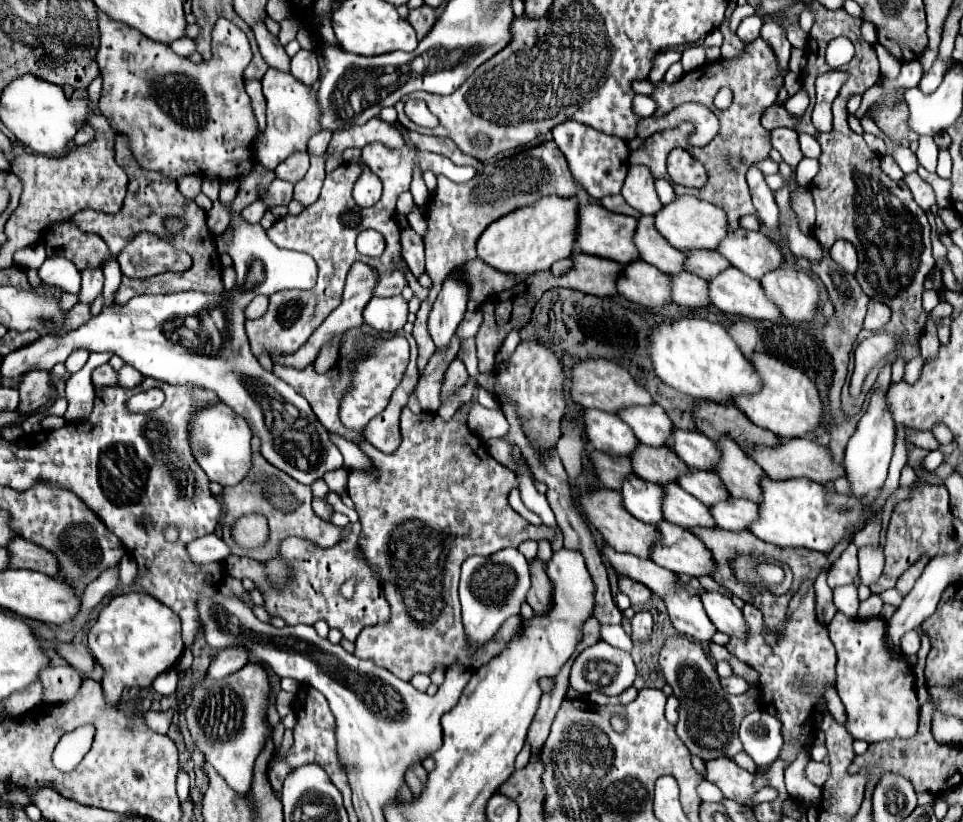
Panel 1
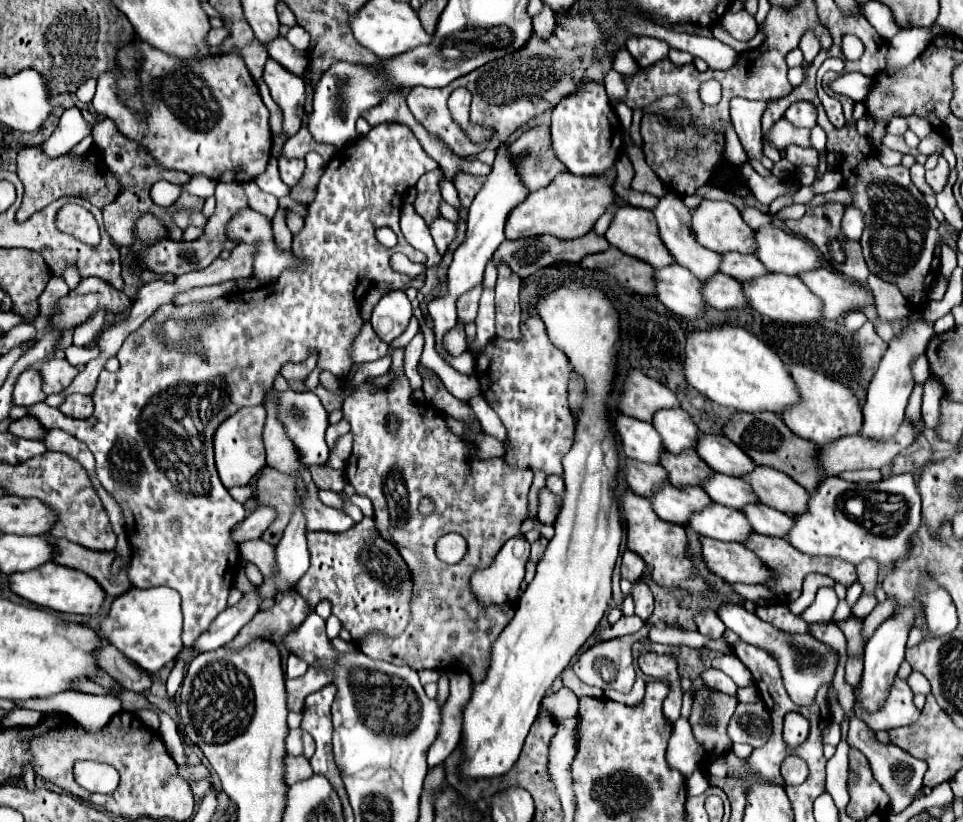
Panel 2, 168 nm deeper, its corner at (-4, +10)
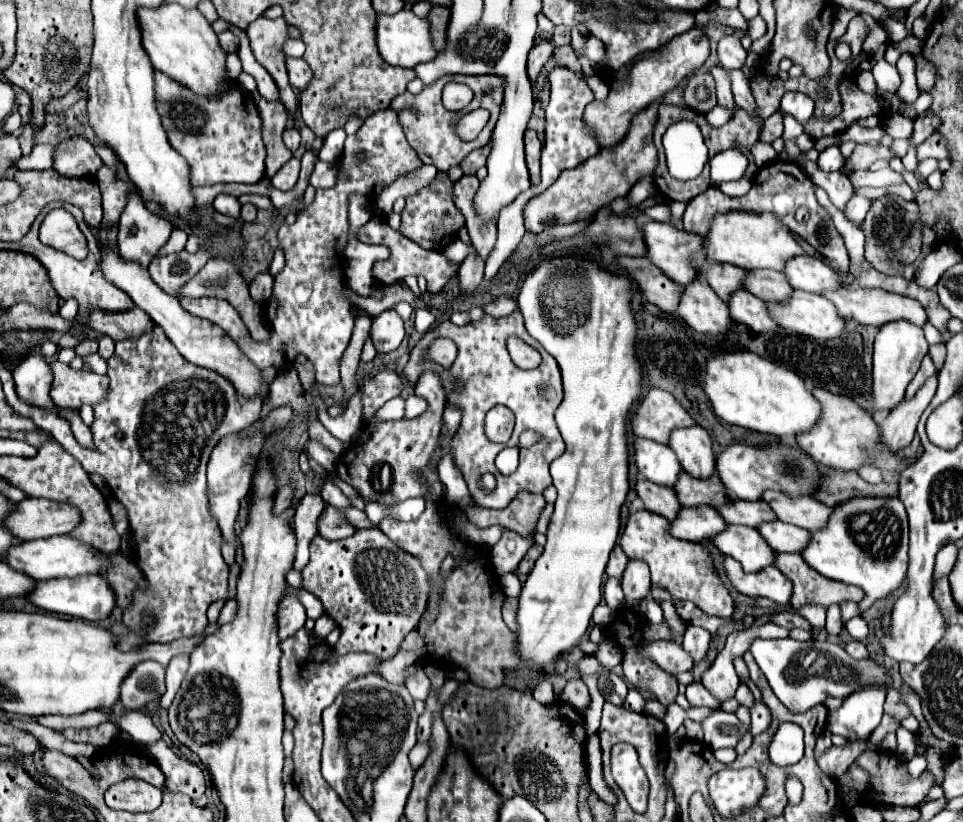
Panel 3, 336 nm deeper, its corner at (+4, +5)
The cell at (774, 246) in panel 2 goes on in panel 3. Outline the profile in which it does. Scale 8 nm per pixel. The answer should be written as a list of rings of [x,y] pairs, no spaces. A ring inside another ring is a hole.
[[[808,254],[788,258],[784,266],[784,274],[792,288],[808,290],[816,294],[824,290],[836,290],[836,286],[842,284],[838,272],[834,272],[824,260]]]

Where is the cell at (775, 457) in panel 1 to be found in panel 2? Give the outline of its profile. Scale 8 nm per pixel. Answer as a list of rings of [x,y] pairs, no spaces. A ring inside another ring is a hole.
[[[908,419],[902,421],[900,429],[896,435],[892,435],[888,441],[872,441],[870,437],[862,437],[862,435],[854,435],[854,437],[842,437],[830,445],[824,445],[820,447],[820,463],[822,467],[826,469],[826,473],[832,473],[832,475],[840,475],[842,471],[854,471],[854,469],[882,469],[884,465],[892,463],[892,459],[906,451],[914,441],[916,437],[922,433],[924,429],[924,421],[920,419],[918,423],[912,423]]]

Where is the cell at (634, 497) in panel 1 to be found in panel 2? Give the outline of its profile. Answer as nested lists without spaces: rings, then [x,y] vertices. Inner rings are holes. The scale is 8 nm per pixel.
[[[664,485],[650,501],[660,519],[682,527],[688,527],[688,517],[692,517],[692,513],[698,513],[712,503],[702,487],[676,489],[674,485]]]

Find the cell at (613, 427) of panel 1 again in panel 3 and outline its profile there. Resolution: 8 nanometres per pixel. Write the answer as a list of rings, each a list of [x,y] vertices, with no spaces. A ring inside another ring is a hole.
[[[634,436],[634,464],[642,476],[654,484],[672,488],[682,466],[666,444]]]

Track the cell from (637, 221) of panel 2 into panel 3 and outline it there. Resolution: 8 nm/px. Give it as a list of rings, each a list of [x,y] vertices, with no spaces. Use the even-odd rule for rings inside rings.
[[[648,222],[642,226],[642,238],[646,244],[646,258],[660,268],[676,284],[692,282],[696,272],[688,262],[692,250],[702,250],[700,236],[688,234],[662,222]]]

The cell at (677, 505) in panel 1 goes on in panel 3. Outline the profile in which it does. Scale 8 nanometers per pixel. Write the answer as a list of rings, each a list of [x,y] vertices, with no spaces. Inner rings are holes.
[[[728,524],[726,530],[714,534],[710,542],[722,554],[738,560],[744,570],[762,570],[764,566],[772,566],[774,550],[764,542],[756,528]]]

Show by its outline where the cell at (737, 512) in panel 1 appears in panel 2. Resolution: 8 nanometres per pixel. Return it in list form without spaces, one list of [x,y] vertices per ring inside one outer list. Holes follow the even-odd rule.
[[[748,505],[744,509],[744,515],[748,517],[750,525],[754,527],[756,533],[760,535],[770,535],[770,537],[786,537],[788,529],[792,529],[792,517],[786,513],[780,513],[768,505]]]

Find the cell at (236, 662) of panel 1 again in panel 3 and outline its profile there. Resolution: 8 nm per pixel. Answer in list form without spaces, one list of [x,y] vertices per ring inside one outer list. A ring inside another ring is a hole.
[[[286,596],[278,604],[276,618],[278,618],[278,636],[280,636],[280,642],[282,642],[282,640],[294,636],[300,628],[304,628],[304,624],[306,624],[306,610],[298,602],[298,598]]]

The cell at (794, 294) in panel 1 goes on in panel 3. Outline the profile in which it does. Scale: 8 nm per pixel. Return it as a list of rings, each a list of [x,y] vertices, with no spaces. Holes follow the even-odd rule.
[[[840,286],[838,290],[828,290],[828,292],[822,292],[824,298],[828,298],[840,318],[844,318],[846,322],[848,320],[854,320],[858,324],[872,324],[872,326],[884,326],[892,320],[910,320],[918,326],[922,326],[928,318],[926,318],[926,312],[922,312],[922,306],[912,300],[912,298],[904,298],[904,296],[898,296],[898,294],[892,294],[892,292],[886,292],[886,290],[880,290],[880,288],[850,288],[850,286]]]

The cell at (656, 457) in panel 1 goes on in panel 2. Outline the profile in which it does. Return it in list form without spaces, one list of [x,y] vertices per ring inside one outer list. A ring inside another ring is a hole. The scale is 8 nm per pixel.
[[[686,449],[678,455],[664,451],[662,453],[662,467],[670,475],[670,483],[674,487],[690,487],[698,485],[702,487],[704,481],[712,475],[712,469],[698,457],[694,449]]]

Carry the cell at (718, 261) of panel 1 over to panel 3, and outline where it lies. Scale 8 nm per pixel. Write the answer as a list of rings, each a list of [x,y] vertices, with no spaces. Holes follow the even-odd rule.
[[[750,270],[744,278],[744,288],[766,302],[780,302],[792,294],[784,274],[778,270]]]

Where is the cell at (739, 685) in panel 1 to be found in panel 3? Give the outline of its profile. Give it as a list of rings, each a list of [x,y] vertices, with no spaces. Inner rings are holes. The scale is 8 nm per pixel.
[[[692,682],[686,688],[686,698],[690,702],[690,706],[708,706],[708,708],[718,708],[720,702],[716,696],[712,696],[702,682]]]

